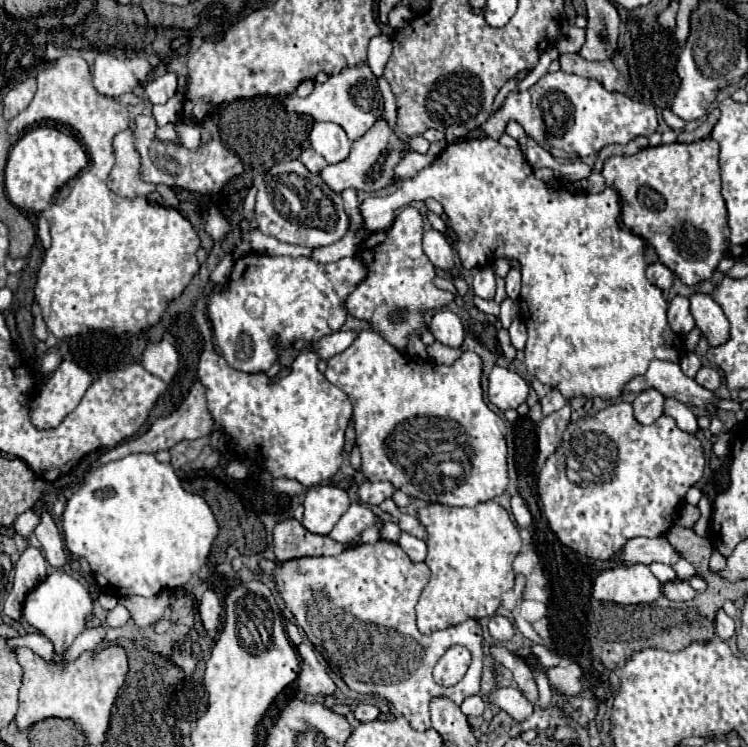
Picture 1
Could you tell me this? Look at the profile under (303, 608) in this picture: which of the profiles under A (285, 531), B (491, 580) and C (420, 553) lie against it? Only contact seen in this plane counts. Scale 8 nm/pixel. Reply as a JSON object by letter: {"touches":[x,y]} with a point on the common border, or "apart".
{"A":{"touches":[309,556]},"B":{"touches":[416,605]},"C":{"touches":[408,555]}}

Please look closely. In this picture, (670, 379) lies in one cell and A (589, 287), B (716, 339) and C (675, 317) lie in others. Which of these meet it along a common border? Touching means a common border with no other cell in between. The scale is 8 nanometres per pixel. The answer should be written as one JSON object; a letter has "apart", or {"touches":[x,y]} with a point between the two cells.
{"A":{"touches":[648,367]},"B":"apart","C":"apart"}

